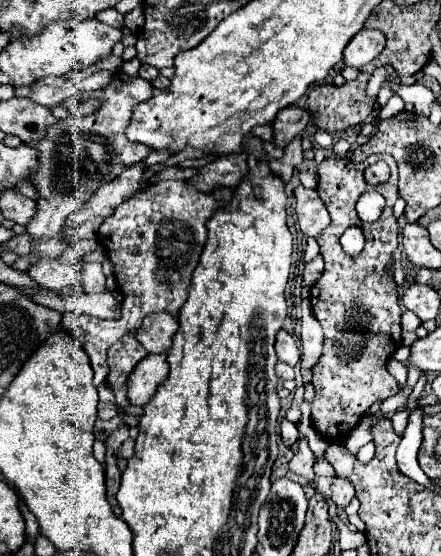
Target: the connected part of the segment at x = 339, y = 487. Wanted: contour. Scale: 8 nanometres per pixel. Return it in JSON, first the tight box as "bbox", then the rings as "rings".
{"bbox":[331,477,355,507],"rings":[[[335,477],[335,479],[333,479],[333,485],[331,485],[331,491],[333,491],[333,495],[331,495],[333,503],[339,505],[339,507],[347,507],[349,501],[353,499],[351,491],[355,491],[355,489],[351,487],[351,481],[349,481],[349,479]]]}

